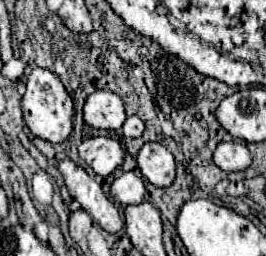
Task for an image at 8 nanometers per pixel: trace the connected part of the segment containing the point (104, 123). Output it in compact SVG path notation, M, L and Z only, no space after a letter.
M97 90L83 106L83 120L95 130L121 130L125 122L123 100L115 92Z

